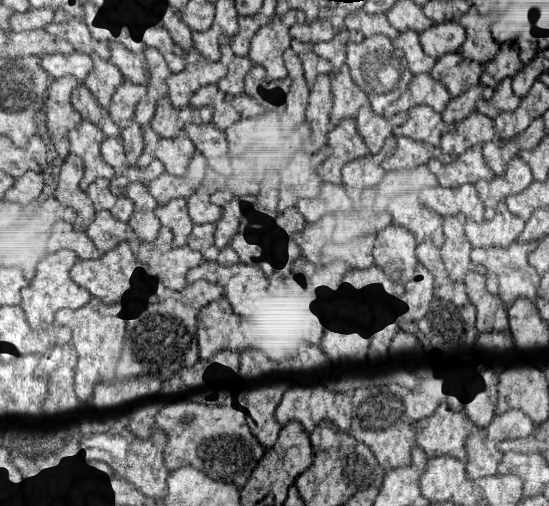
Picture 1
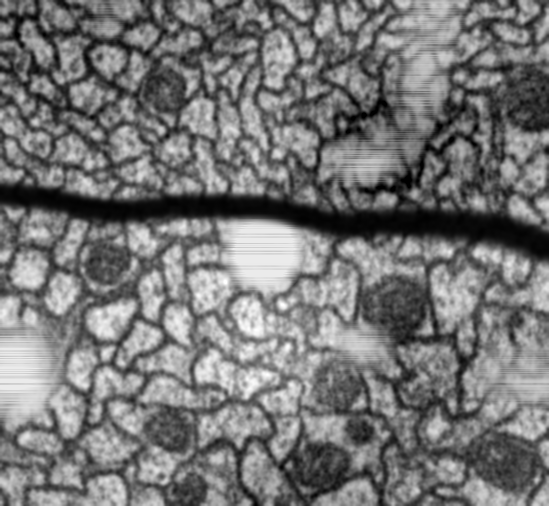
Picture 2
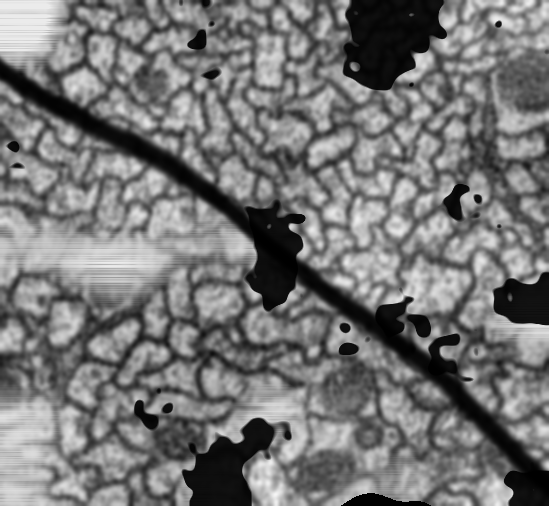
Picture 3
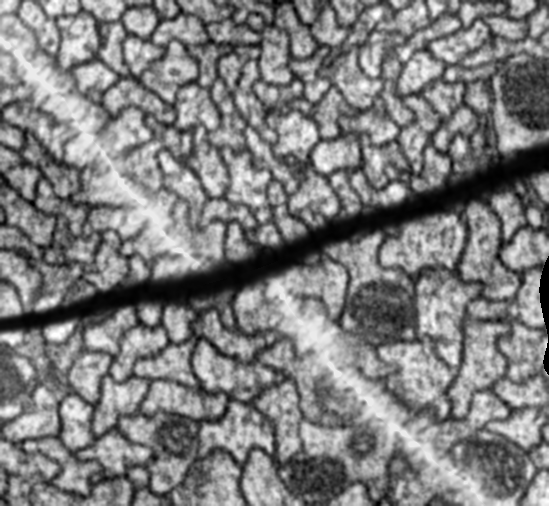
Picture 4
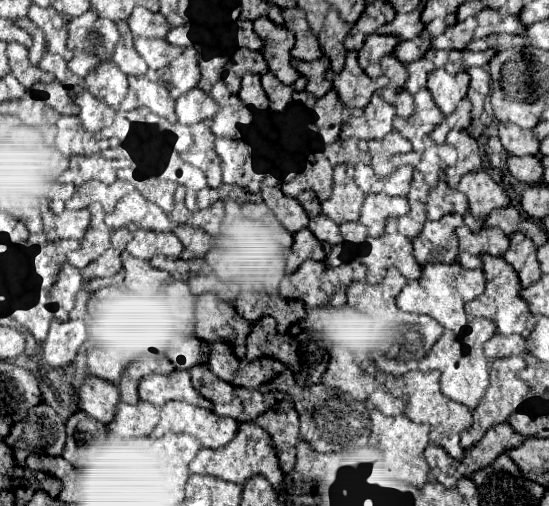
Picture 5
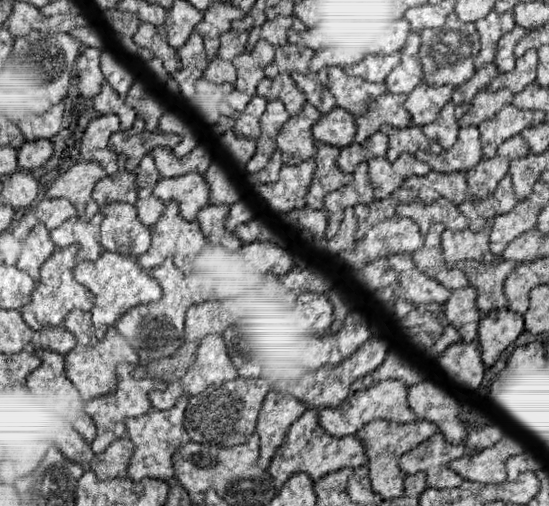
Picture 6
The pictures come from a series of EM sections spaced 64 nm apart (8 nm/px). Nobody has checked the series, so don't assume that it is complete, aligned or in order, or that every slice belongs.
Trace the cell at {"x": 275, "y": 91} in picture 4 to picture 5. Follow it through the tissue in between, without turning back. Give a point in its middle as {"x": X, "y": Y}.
{"x": 281, "y": 97}

